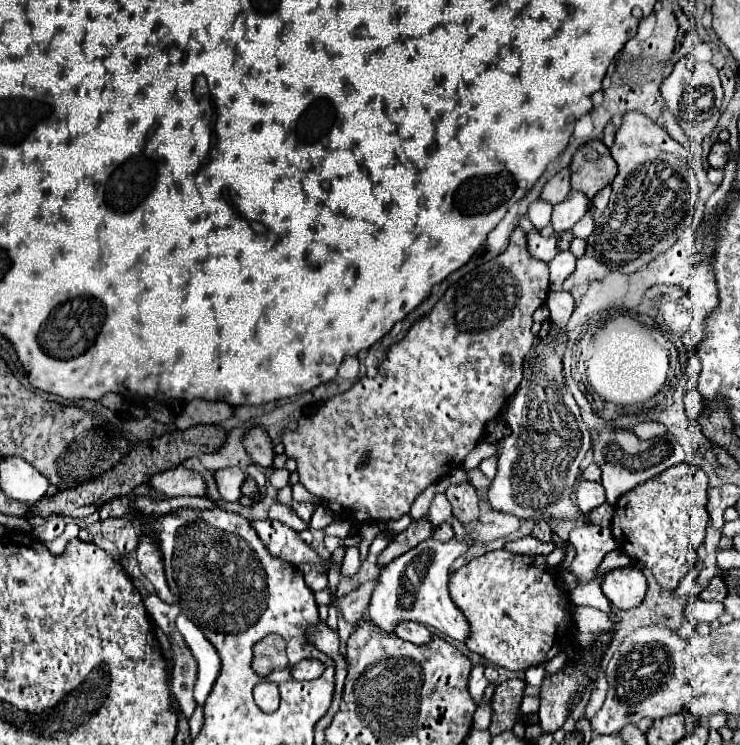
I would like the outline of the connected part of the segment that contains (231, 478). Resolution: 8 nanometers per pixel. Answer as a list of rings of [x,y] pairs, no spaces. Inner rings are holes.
[[[224,468],[216,472],[216,480],[218,480],[218,490],[222,494],[224,500],[234,502],[242,496],[242,484],[246,480],[246,474],[240,468]]]

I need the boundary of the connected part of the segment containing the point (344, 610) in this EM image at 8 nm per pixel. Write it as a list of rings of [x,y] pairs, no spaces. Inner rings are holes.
[[[366,582],[354,592],[346,594],[344,598],[338,598],[338,594],[332,592],[332,606],[342,614],[342,618],[348,624],[356,624],[366,614],[366,604],[370,604],[370,592],[374,590],[374,582]]]

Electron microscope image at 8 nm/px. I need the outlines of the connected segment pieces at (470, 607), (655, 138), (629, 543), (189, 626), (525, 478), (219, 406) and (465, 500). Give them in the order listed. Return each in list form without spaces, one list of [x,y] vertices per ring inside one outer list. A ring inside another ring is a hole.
[[[492,550],[450,576],[450,598],[470,624],[466,646],[506,670],[546,664],[570,642],[572,612],[566,588],[546,564],[546,556],[524,556]]]
[[[626,112],[622,116],[622,122],[616,130],[614,144],[612,144],[612,158],[618,164],[618,174],[612,182],[612,196],[602,212],[602,216],[596,218],[596,230],[588,238],[588,248],[582,258],[578,258],[574,274],[570,274],[564,282],[564,290],[572,290],[580,284],[588,284],[594,280],[602,280],[610,272],[624,272],[632,274],[640,270],[644,264],[648,264],[654,258],[654,246],[664,240],[666,236],[674,234],[676,228],[688,224],[692,220],[694,204],[698,200],[698,182],[692,166],[688,164],[688,154],[682,144],[672,140],[668,132],[658,126],[654,120],[640,112]]]
[[[680,462],[670,466],[658,478],[634,486],[616,502],[616,518],[612,518],[612,534],[632,560],[652,570],[664,590],[674,590],[696,562],[696,552],[704,540],[708,524],[708,476],[702,468]]]
[[[178,614],[176,626],[178,626],[180,634],[184,636],[186,644],[190,646],[194,658],[198,660],[198,680],[196,680],[196,688],[194,688],[194,698],[198,704],[204,704],[220,674],[222,660],[218,656],[218,650],[210,644],[210,640],[206,640],[202,630],[198,626],[194,626],[194,622],[188,620],[184,614]]]
[[[554,326],[550,328],[548,336],[536,338],[532,352],[524,356],[524,376],[516,392],[508,398],[504,418],[512,428],[510,436],[504,436],[500,444],[500,456],[498,456],[498,474],[492,480],[492,486],[488,490],[488,502],[492,510],[510,512],[522,520],[536,518],[536,520],[548,520],[552,516],[564,520],[564,518],[576,518],[578,512],[570,504],[570,492],[576,484],[576,476],[580,470],[580,462],[584,460],[584,454],[590,450],[590,432],[588,426],[582,422],[580,408],[574,402],[572,394],[564,386],[562,376],[562,356],[560,348],[562,344],[554,338]]]
[[[192,400],[186,404],[184,412],[176,418],[176,426],[180,430],[188,430],[196,424],[220,424],[232,416],[234,416],[234,408],[226,402]]]
[[[470,484],[450,486],[446,490],[446,496],[450,500],[454,518],[458,518],[462,524],[470,524],[478,518],[478,496]]]

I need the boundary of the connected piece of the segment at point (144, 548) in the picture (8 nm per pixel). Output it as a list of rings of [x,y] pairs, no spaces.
[[[142,536],[140,538],[136,554],[138,554],[138,566],[140,566],[142,574],[154,584],[156,596],[162,602],[166,602],[166,604],[176,604],[176,598],[174,598],[174,594],[170,592],[170,588],[166,584],[166,576],[164,576],[160,552],[154,546],[154,540],[150,540],[150,536]]]

